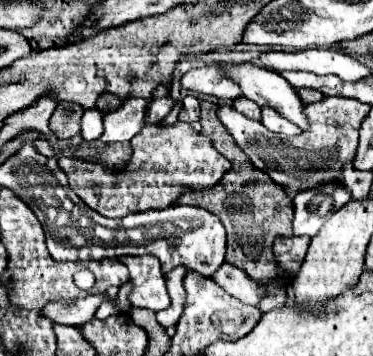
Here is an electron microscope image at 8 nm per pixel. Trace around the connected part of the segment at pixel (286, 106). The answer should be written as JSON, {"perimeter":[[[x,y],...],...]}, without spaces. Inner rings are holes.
{"perimeter":[[[252,62],[226,64],[226,70],[228,76],[240,84],[246,98],[256,102],[258,106],[268,106],[276,110],[278,114],[286,116],[286,120],[300,126],[302,130],[308,128],[304,102],[300,100],[298,92],[290,84],[286,84],[286,80],[280,74],[258,68]]]}

